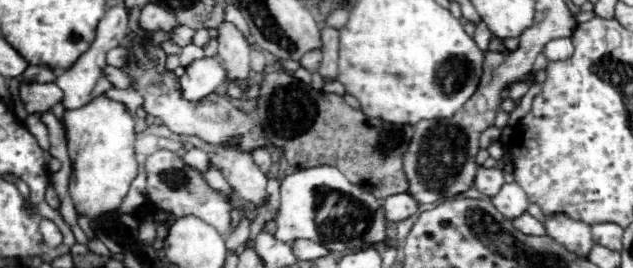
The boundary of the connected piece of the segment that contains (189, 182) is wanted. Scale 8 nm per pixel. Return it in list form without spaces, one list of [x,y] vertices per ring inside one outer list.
[[[157,150],[151,156],[147,156],[147,160],[145,160],[145,174],[147,174],[149,200],[157,208],[161,208],[161,210],[165,210],[165,212],[169,212],[169,214],[173,214],[177,218],[181,218],[181,216],[197,216],[203,222],[215,226],[217,232],[223,234],[223,236],[231,232],[231,226],[229,226],[231,216],[229,216],[229,212],[233,208],[245,210],[245,202],[241,202],[241,200],[227,202],[223,196],[219,196],[217,192],[213,192],[207,186],[205,178],[197,170],[185,166],[183,160],[175,152]]]

